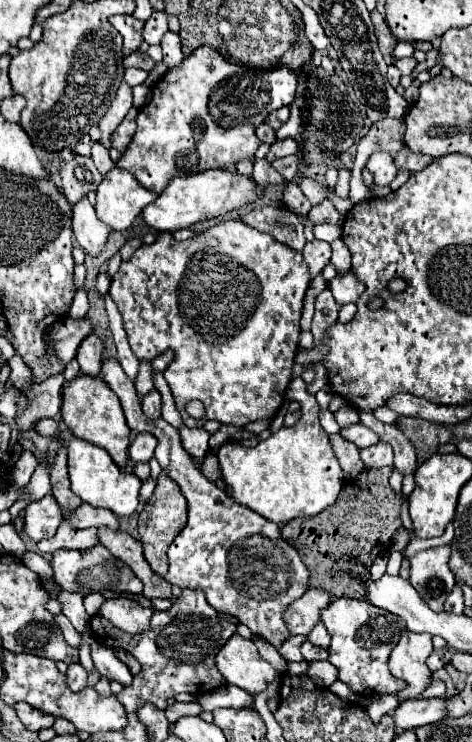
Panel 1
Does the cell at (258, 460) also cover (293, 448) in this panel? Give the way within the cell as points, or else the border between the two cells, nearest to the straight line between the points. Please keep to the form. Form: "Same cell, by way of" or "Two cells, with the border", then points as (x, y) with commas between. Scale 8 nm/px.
Same cell, by way of (276, 456)

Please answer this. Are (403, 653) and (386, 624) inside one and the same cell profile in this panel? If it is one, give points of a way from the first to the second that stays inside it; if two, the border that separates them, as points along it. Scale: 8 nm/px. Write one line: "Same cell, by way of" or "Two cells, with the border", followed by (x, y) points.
Two cells, with the border (397, 695), (398, 692), (403, 690), (403, 687), (407, 686), (407, 682), (395, 677), (390, 672), (388, 660), (392, 650), (398, 644), (404, 626)

